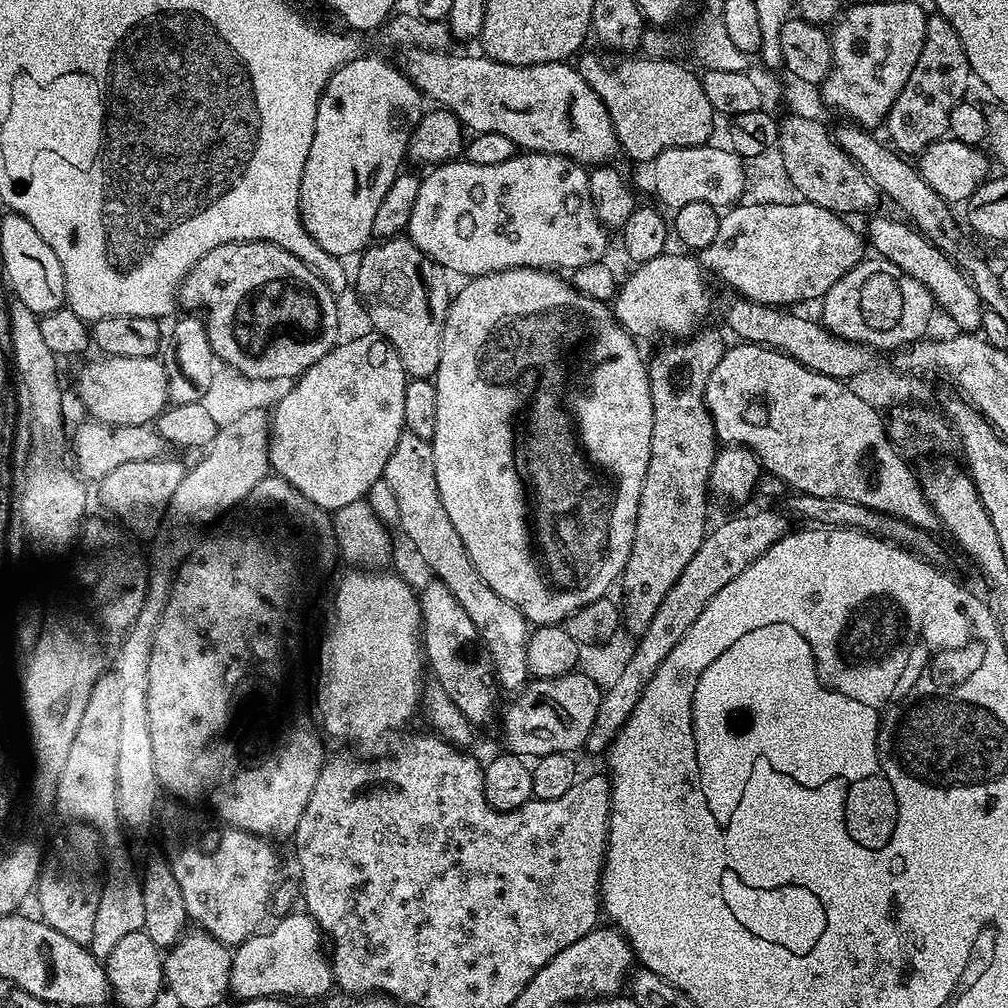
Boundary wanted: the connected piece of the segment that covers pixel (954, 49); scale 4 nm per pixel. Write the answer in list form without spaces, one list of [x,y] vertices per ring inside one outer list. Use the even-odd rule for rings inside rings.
[[[929,15],[926,22],[926,42],[922,48],[922,54],[918,56],[918,62],[914,62],[914,70],[910,70],[910,78],[906,78],[906,86],[902,90],[902,94],[898,94],[894,106],[890,106],[888,111],[886,129],[888,128],[889,137],[887,136],[887,139],[894,145],[895,151],[908,158],[916,158],[926,150],[926,146],[945,139],[949,135],[950,112],[954,110],[954,106],[958,106],[961,100],[969,95],[968,80],[972,79],[972,67],[966,58],[962,38],[958,38],[958,30],[954,30],[954,26],[950,26],[950,22],[945,16]]]

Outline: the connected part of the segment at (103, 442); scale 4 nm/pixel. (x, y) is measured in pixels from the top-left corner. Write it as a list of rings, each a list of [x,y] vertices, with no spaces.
[[[84,418],[84,421],[76,428],[76,433],[70,436],[70,452],[74,457],[75,467],[81,477],[88,482],[98,482],[101,477],[114,470],[117,466],[122,466],[122,462],[134,462],[142,458],[154,458],[163,456],[166,452],[166,442],[162,434],[152,424],[107,424],[101,420]]]

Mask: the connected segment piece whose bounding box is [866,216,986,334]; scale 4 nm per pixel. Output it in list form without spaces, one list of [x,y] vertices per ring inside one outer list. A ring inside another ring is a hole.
[[[876,216],[868,224],[866,240],[879,259],[886,262],[894,262],[898,270],[906,270],[910,278],[918,278],[922,286],[928,288],[935,307],[940,308],[957,324],[959,331],[964,334],[972,334],[983,325],[986,305],[980,301],[979,294],[968,281],[968,275],[954,263],[954,261],[942,254],[938,246],[931,244],[911,223],[903,219],[895,220],[892,216]],[[904,223],[904,224],[903,224]]]

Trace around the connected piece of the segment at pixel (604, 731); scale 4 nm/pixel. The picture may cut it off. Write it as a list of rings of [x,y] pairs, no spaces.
[[[774,510],[742,514],[722,521],[715,528],[716,525],[705,535],[702,546],[698,546],[698,554],[690,558],[686,570],[678,574],[678,582],[674,582],[666,598],[662,598],[662,606],[658,606],[650,626],[646,626],[643,636],[635,641],[630,662],[618,682],[603,689],[598,714],[594,714],[594,726],[590,726],[590,734],[584,743],[587,751],[607,753],[608,747],[630,718],[634,706],[638,706],[638,698],[642,698],[650,678],[654,678],[658,666],[666,662],[666,654],[670,654],[670,650],[674,650],[674,646],[678,646],[678,642],[686,638],[686,630],[690,630],[690,626],[698,622],[698,614],[706,610],[706,606],[716,597],[718,590],[722,590],[722,586],[734,582],[734,578],[738,578],[738,574],[746,570],[746,566],[762,558],[762,554],[766,554],[766,550],[770,550],[774,542],[787,536],[790,531],[787,520]]]

